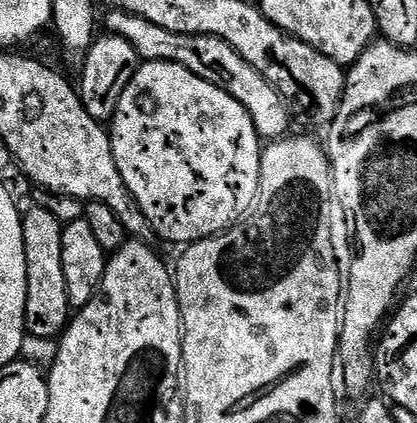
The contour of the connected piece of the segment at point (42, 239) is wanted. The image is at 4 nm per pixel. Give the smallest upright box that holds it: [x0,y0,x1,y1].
[22,208,70,338]

